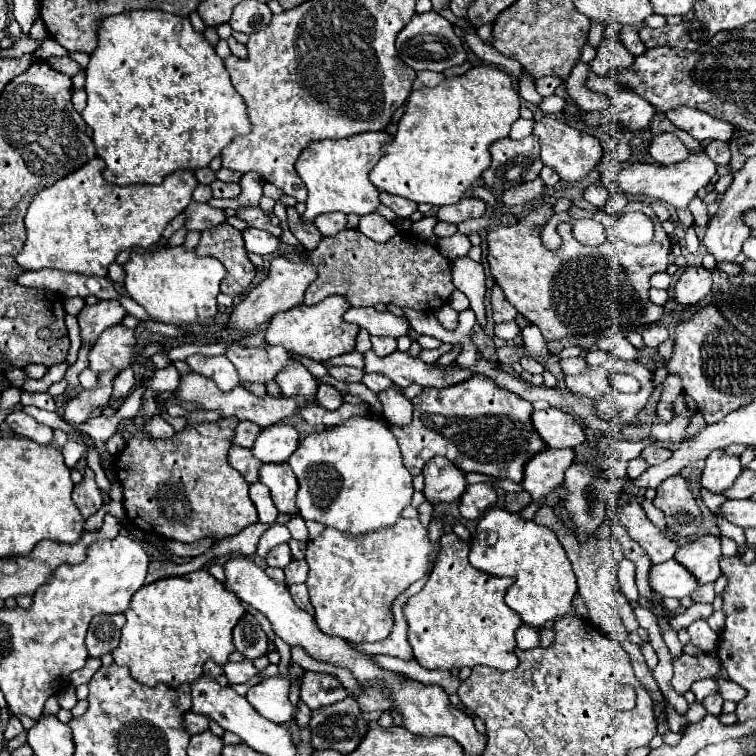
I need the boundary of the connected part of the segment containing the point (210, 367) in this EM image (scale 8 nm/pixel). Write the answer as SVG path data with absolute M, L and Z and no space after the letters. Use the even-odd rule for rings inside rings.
M190 356L190 358L186 358L186 362L188 362L192 372L198 372L204 378L214 380L220 390L228 392L228 390L232 390L240 384L236 370L226 356L214 356L214 358L210 358L210 356Z

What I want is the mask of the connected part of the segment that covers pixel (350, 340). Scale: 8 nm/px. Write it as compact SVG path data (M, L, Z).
M328 296L320 304L314 304L314 306L302 304L302 306L296 306L294 310L276 314L266 328L266 342L270 346L284 346L288 352L306 356L316 362L354 352L358 326L346 324L342 320L342 314L348 308L350 308L350 304L342 296Z

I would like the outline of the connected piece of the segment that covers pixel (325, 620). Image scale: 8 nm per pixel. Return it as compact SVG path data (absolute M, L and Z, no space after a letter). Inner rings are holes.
M402 518L394 526L360 536L350 538L338 530L326 528L316 540L308 542L306 562L310 566L310 576L306 580L310 602L316 610L314 618L322 632L330 636L340 636L344 640L354 642L378 642L384 640L392 630L392 602L400 596L410 584L424 578L430 568L430 560L438 554L438 546L430 544L428 530L420 524L420 520Z

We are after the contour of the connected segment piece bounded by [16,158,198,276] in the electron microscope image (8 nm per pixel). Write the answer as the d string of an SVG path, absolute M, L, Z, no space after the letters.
M94 158L84 164L74 174L58 180L46 190L38 192L26 212L26 244L22 252L16 256L16 262L24 270L42 270L54 268L64 272L80 272L86 276L108 276L108 266L116 260L116 256L130 248L150 248L154 246L166 224L184 212L184 208L192 200L192 190L198 186L194 172L180 170L164 178L162 184L130 184L130 186L112 186L102 178L104 160Z

